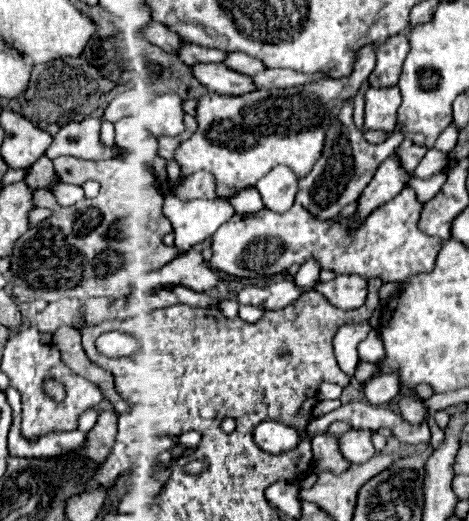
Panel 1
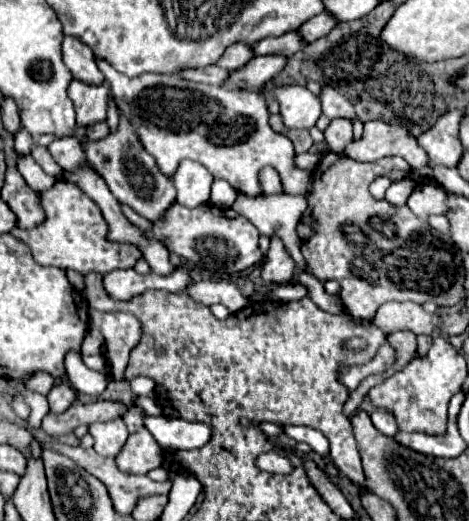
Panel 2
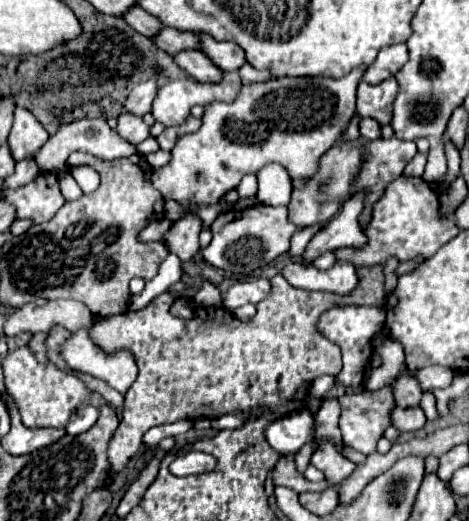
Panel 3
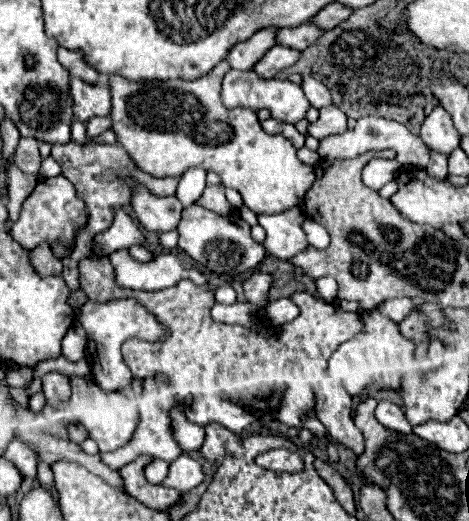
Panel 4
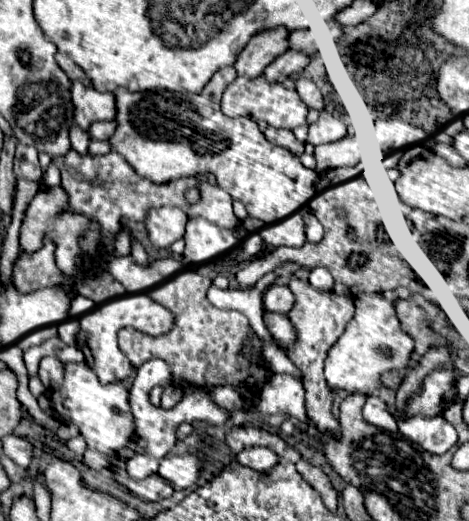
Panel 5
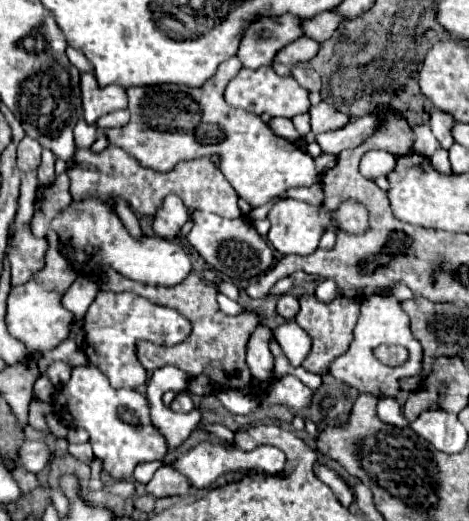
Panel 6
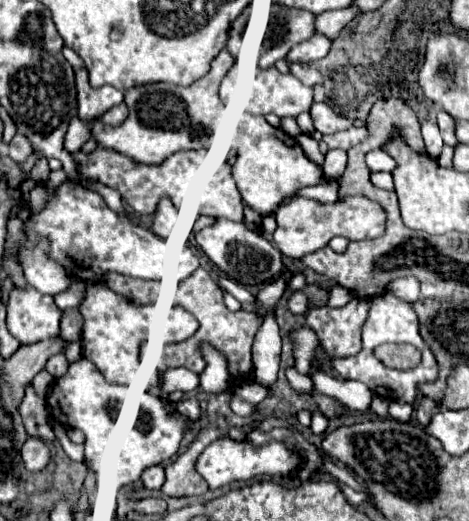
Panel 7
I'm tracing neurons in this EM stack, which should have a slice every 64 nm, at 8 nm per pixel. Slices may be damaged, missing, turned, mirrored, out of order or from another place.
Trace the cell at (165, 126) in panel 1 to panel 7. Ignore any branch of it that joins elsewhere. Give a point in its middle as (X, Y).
(261, 92)

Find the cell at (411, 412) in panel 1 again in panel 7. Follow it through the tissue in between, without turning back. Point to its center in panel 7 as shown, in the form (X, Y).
(57, 365)

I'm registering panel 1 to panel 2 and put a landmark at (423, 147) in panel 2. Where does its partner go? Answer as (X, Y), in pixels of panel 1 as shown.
(45, 143)

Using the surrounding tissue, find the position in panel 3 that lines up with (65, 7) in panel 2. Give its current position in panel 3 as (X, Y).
(403, 7)

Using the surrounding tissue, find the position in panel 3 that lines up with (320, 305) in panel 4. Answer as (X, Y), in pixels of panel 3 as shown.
(144, 304)

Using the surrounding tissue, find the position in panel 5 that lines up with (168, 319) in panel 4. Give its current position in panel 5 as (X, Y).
(160, 307)

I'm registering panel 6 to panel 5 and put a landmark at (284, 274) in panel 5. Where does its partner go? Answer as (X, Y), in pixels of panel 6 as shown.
(292, 284)

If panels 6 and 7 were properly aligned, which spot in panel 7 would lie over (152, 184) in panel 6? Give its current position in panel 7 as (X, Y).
(145, 182)

